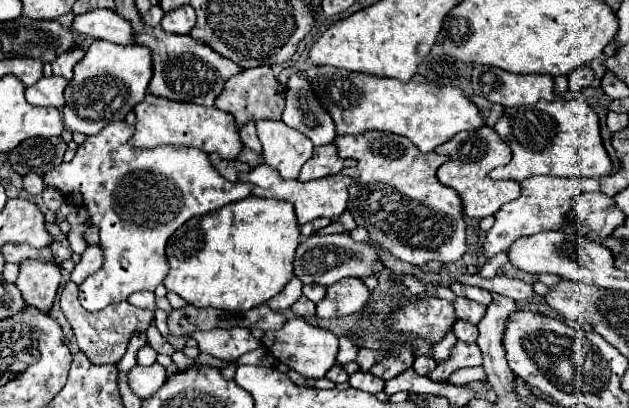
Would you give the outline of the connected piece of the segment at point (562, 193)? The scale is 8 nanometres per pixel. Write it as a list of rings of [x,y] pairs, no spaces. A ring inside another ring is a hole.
[[[538,175],[538,177],[524,179],[520,183],[520,187],[522,187],[520,197],[502,205],[500,211],[494,215],[496,223],[488,231],[488,237],[484,243],[484,255],[486,257],[492,257],[492,255],[504,251],[506,247],[510,247],[520,237],[564,227],[566,211],[570,211],[570,199],[580,193],[580,183],[578,183],[578,179],[572,179],[572,177]]]

